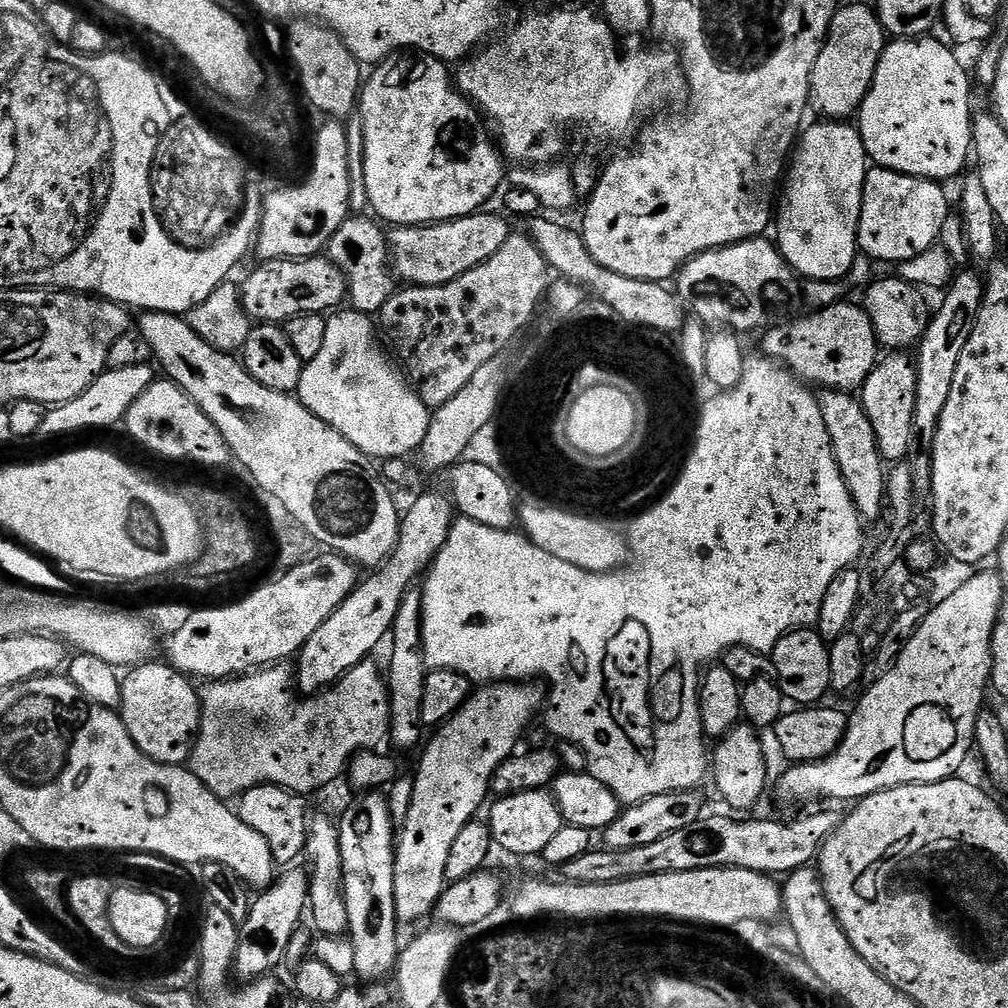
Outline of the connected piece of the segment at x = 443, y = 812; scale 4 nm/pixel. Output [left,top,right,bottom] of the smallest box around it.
[394,682,546,925]

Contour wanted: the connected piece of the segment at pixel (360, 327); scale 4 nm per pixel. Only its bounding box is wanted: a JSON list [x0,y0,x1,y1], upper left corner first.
[298,310,430,462]

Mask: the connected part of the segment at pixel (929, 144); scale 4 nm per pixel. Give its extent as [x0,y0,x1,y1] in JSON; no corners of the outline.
[858,38,974,182]

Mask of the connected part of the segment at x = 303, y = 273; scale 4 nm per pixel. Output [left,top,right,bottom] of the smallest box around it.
[239,255,348,322]

